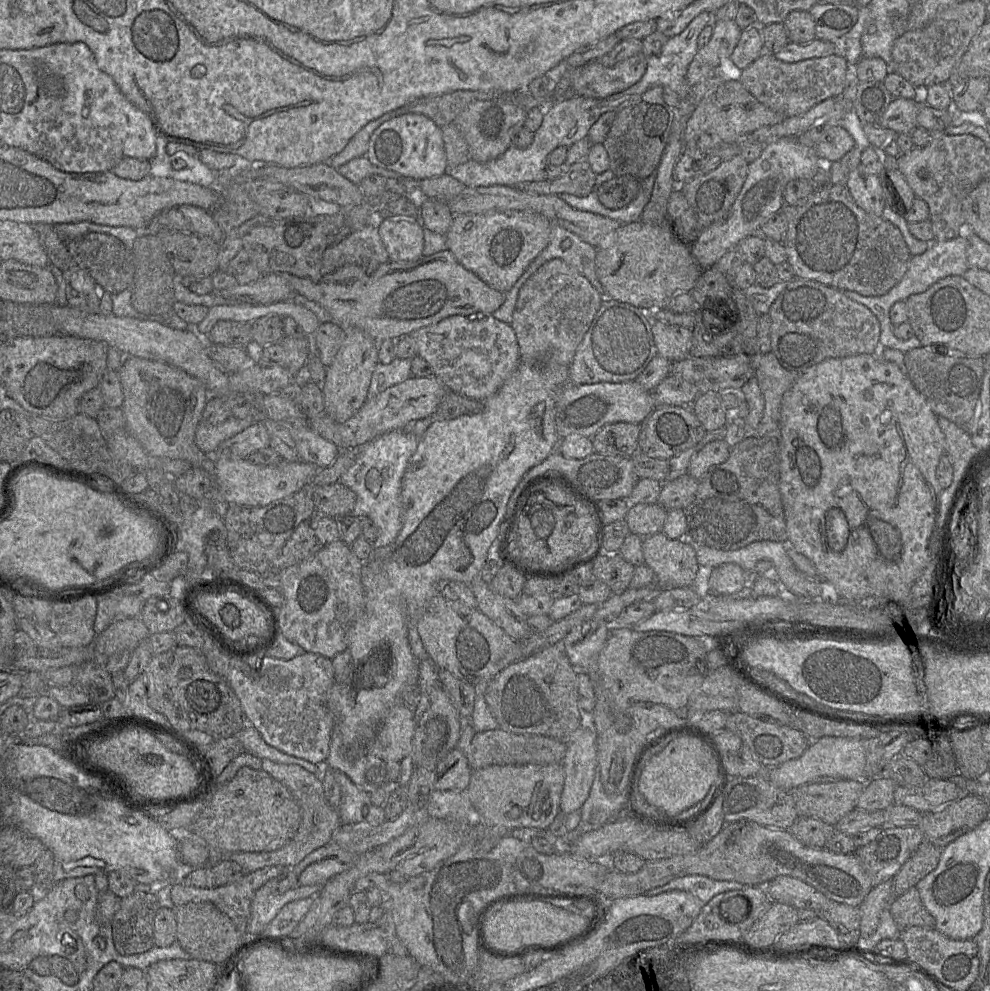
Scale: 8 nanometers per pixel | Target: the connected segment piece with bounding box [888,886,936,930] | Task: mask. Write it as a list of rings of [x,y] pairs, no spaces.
[[[916,886],[893,899],[888,908],[900,930],[912,926],[935,928],[935,918],[923,905]]]

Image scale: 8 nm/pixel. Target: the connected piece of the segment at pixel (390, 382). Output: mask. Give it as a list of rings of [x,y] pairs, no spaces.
[[[395,358],[384,365],[377,363],[371,376],[366,401],[370,401],[391,386],[402,383],[411,377],[411,359]]]

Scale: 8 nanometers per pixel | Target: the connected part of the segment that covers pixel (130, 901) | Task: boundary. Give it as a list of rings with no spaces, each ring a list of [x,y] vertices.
[[[134,891],[121,898],[111,920],[111,939],[124,956],[144,953],[154,946],[153,922],[160,908],[155,893]]]

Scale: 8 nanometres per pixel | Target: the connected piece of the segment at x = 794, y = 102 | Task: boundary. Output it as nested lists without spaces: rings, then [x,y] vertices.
[[[764,51],[742,71],[740,81],[759,102],[787,118],[801,115],[829,98],[839,97],[846,84],[847,68],[847,61],[838,54],[788,63]]]

